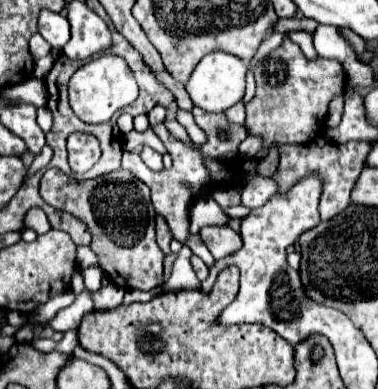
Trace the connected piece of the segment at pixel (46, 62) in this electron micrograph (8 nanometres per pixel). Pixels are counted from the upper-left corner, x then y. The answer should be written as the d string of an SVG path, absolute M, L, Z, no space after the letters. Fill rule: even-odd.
M51 55L37 59L37 65L35 65L35 77L45 79L45 75L49 73L49 69L51 69L51 67L53 67L53 59L51 59Z

